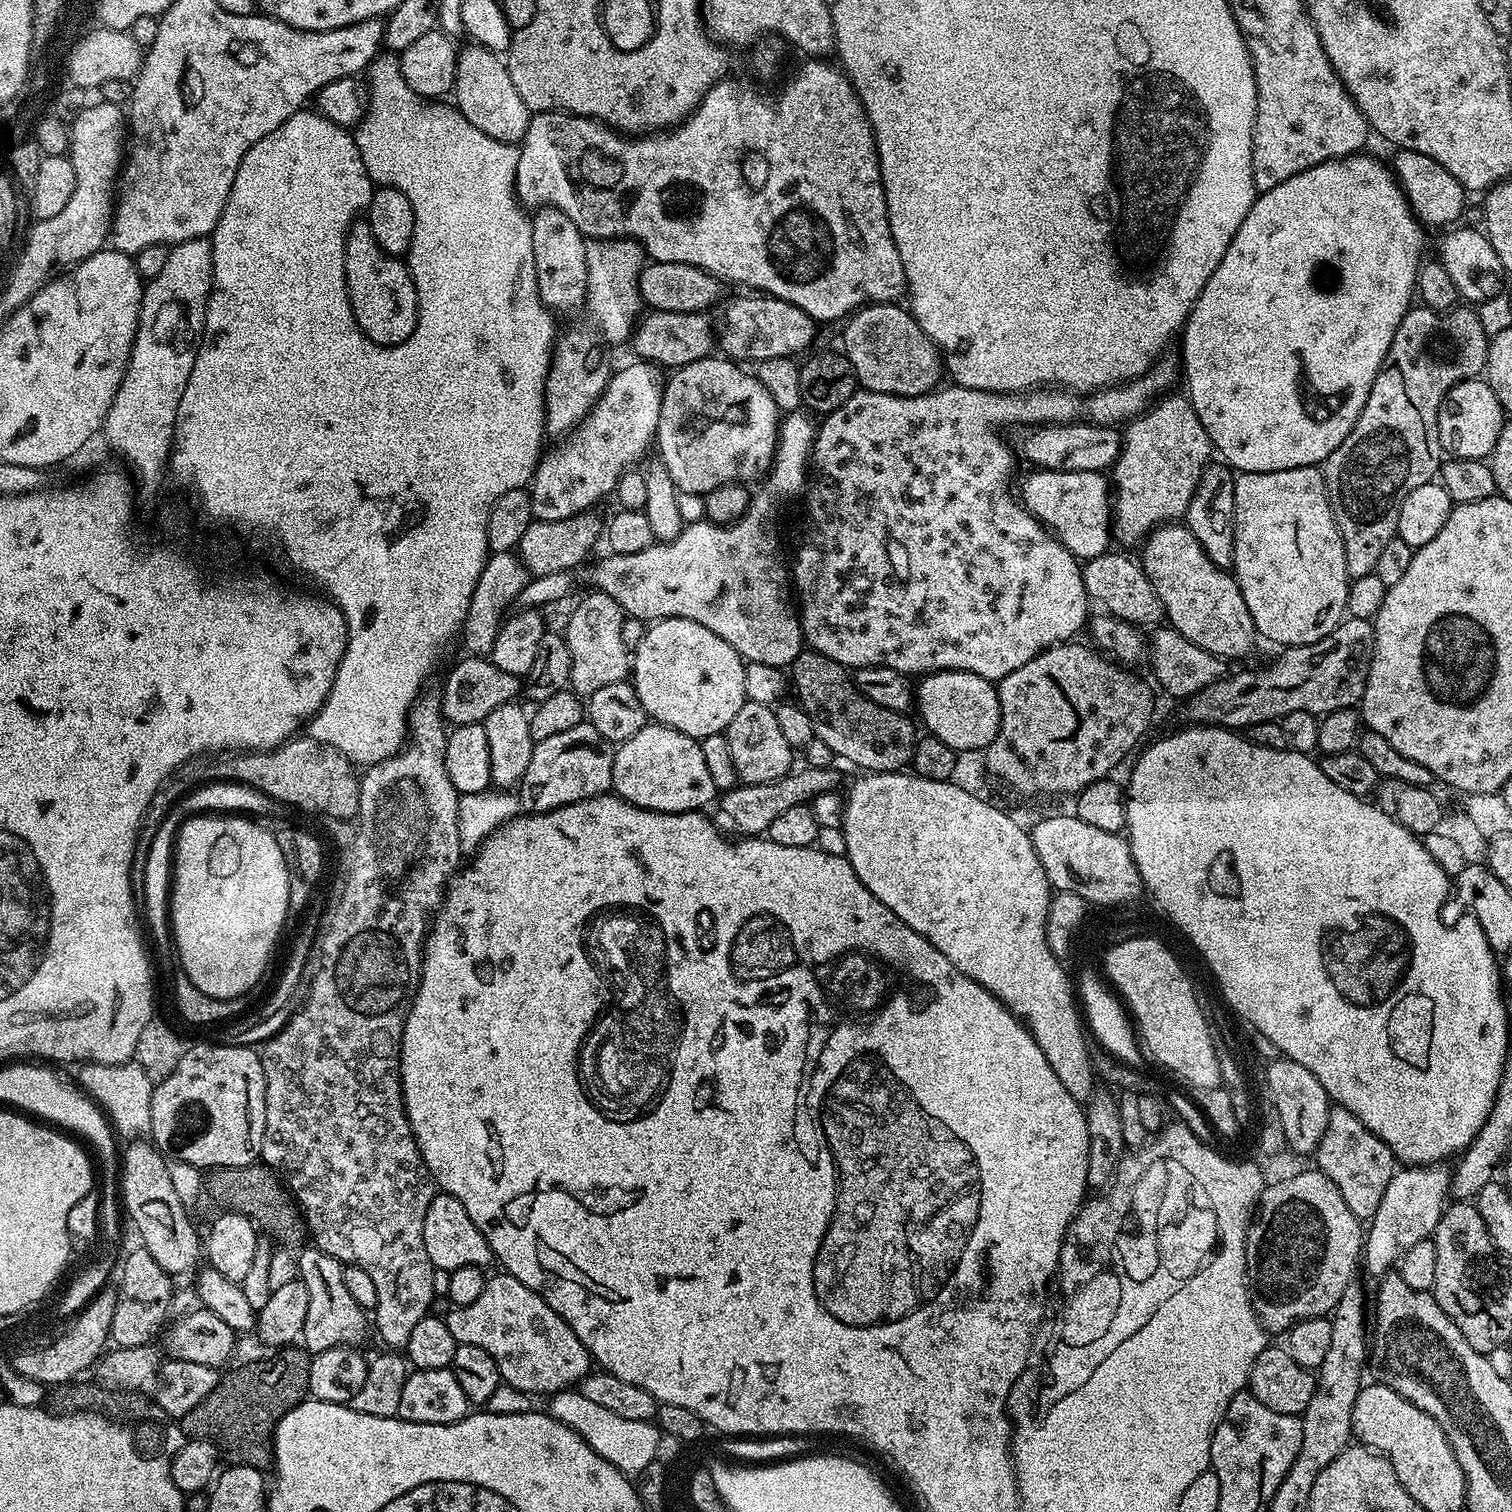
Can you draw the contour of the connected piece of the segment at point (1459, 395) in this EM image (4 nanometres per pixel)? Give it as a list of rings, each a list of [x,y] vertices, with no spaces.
[[[1487,379],[1463,380],[1444,395],[1438,414],[1440,447],[1449,457],[1458,460],[1484,460],[1491,457],[1498,442],[1498,434],[1505,422],[1505,410],[1498,402]]]

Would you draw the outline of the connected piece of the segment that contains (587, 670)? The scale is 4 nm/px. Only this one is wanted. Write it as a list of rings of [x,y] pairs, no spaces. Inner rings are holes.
[[[589,591],[589,596],[568,616],[568,625],[562,634],[570,646],[571,691],[581,698],[594,694],[602,686],[628,680],[630,676],[630,649],[622,642],[622,622],[626,618],[624,609],[610,598],[610,594]]]

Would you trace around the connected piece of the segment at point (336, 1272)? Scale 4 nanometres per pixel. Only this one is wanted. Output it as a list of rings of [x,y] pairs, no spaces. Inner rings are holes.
[[[308,1247],[298,1256],[298,1279],[303,1282],[310,1294],[302,1337],[303,1347],[309,1353],[315,1354],[331,1348],[362,1345],[360,1343],[367,1338],[368,1332],[370,1334],[370,1320],[365,1309],[360,1308],[358,1302],[354,1302],[354,1297],[346,1291],[346,1282],[342,1282],[345,1265],[323,1252],[321,1248]]]

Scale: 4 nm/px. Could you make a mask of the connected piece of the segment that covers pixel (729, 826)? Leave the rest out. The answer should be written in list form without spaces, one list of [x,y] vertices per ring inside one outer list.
[[[807,766],[797,767],[788,775],[778,778],[774,782],[762,782],[761,784],[740,784],[735,788],[729,788],[715,801],[716,816],[714,815],[714,823],[719,832],[723,832],[729,838],[760,838],[765,835],[770,826],[770,822],[774,822],[774,818],[778,818],[778,814],[782,814],[786,810],[790,810],[790,806],[798,806],[799,804],[808,804],[818,794],[826,794],[827,792],[837,791],[841,786],[840,776],[836,773],[835,767],[831,768],[810,768]]]

